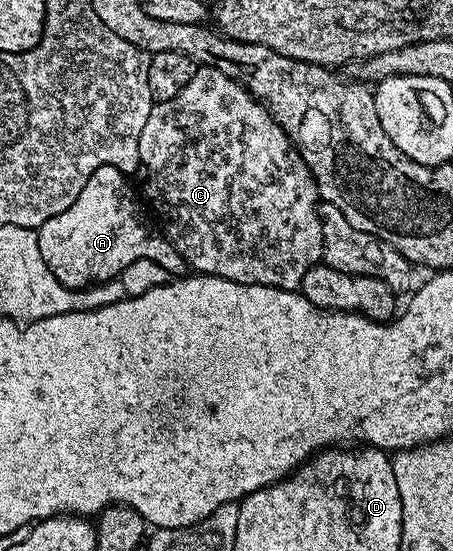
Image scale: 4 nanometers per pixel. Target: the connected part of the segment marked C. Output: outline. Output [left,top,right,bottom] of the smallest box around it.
[137,67,323,292]

